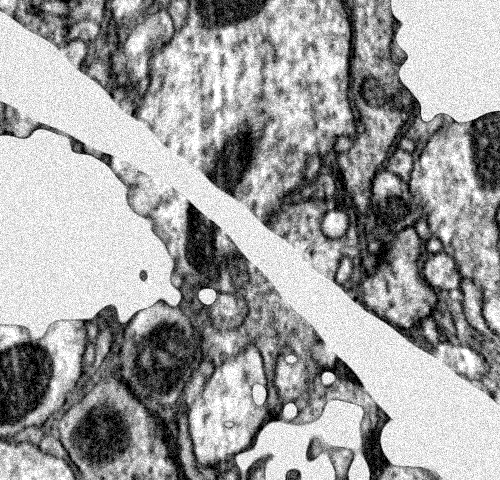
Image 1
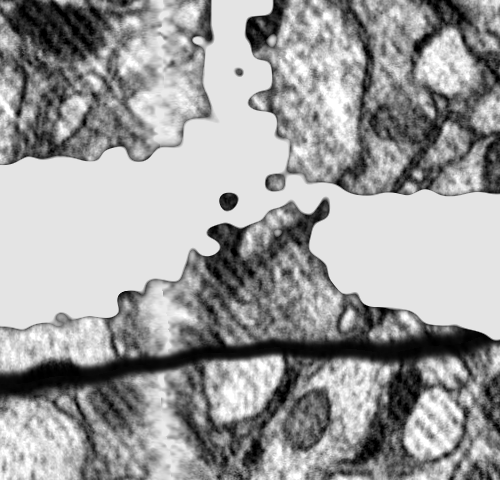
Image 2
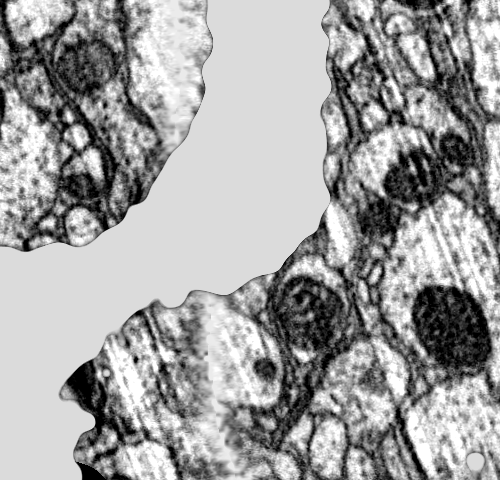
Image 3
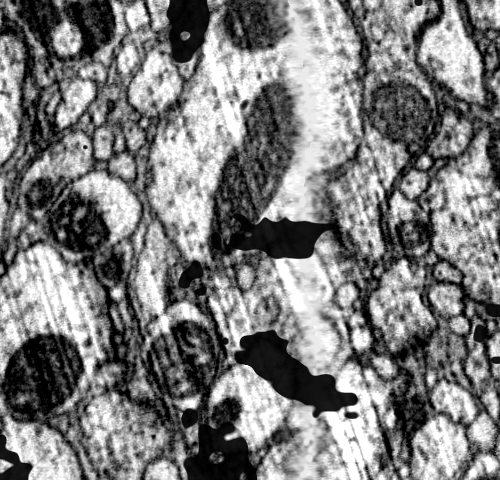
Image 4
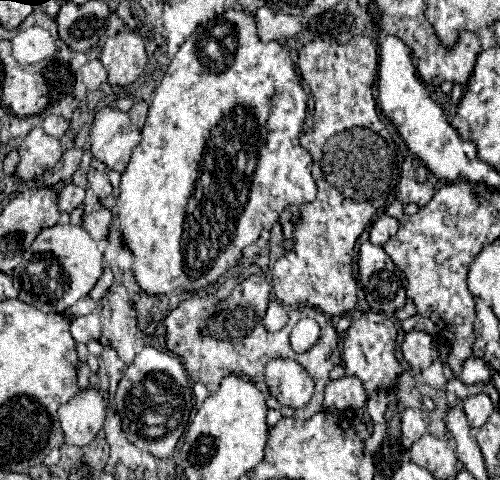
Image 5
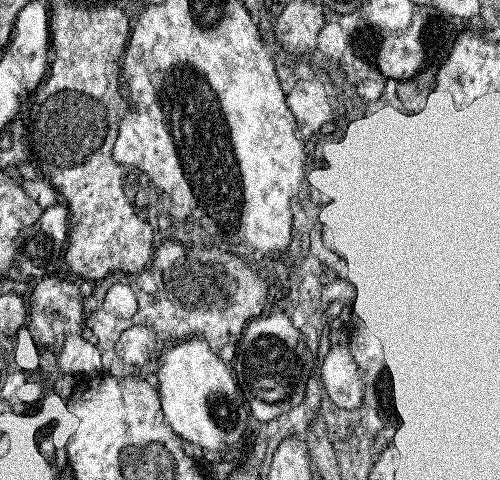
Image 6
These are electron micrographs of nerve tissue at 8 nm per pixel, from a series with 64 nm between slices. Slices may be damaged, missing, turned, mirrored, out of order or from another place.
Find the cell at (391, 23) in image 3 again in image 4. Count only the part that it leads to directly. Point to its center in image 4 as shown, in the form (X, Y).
(96, 72)

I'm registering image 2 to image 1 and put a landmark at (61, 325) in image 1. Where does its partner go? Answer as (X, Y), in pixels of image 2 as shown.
(90, 338)

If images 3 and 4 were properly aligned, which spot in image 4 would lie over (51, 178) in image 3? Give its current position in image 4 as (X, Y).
(437, 225)

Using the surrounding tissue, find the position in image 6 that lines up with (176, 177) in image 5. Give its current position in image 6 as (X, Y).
(250, 141)

